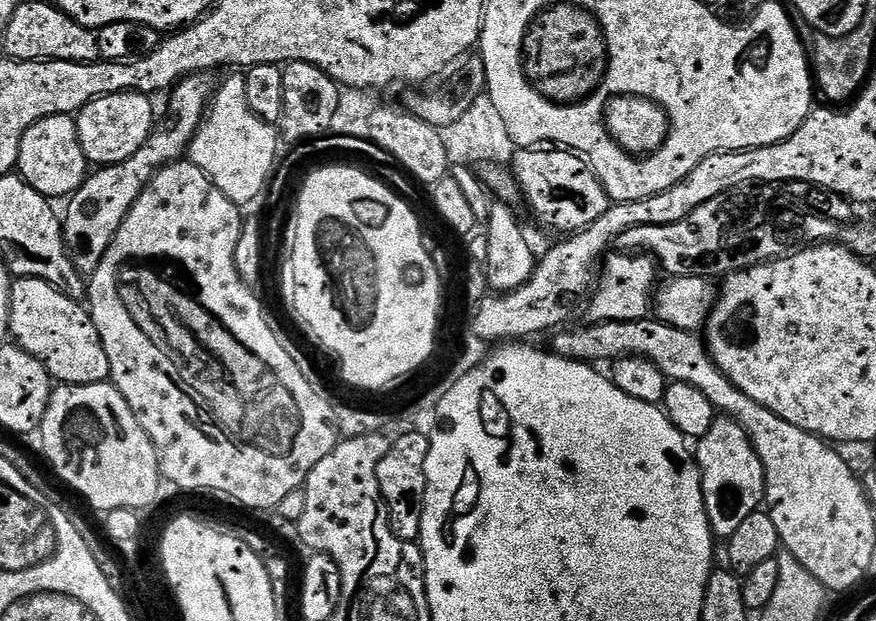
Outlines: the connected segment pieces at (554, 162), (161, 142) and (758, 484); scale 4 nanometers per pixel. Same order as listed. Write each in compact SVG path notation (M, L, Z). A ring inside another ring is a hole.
M540 146L537 148L520 148L510 165L512 174L520 184L523 203L532 207L532 212L548 228L560 234L575 234L584 231L610 207L610 201L602 182L592 171L583 156L565 150L559 146Z
M197 74L179 80L167 93L169 128L157 127L142 150L138 150L138 154L130 154L126 162L97 167L67 201L68 213L62 216L64 245L81 276L90 278L96 273L126 214L130 214L134 202L138 202L142 190L152 181L156 171L181 159L191 149L192 140L214 95L214 84L208 79L207 75Z
M725 416L717 417L710 430L699 437L697 444L700 445L695 445L694 455L696 465L700 467L704 505L712 535L716 538L730 537L746 517L761 511L765 503L762 458L758 458L746 430L742 430L736 420Z

